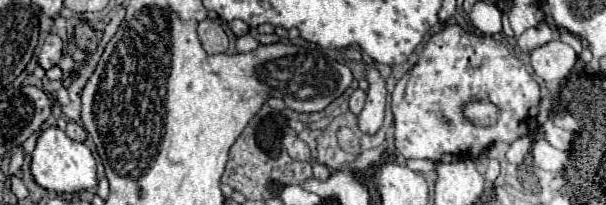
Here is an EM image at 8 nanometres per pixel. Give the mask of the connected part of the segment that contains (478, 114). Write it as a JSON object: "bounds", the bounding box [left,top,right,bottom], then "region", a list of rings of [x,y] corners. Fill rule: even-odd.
{"bounds":[463,100,499,126],"region":[[[473,100],[467,102],[463,108],[463,114],[469,122],[473,122],[475,126],[493,126],[497,122],[499,116],[499,108],[491,102],[481,102],[481,100]]]}

